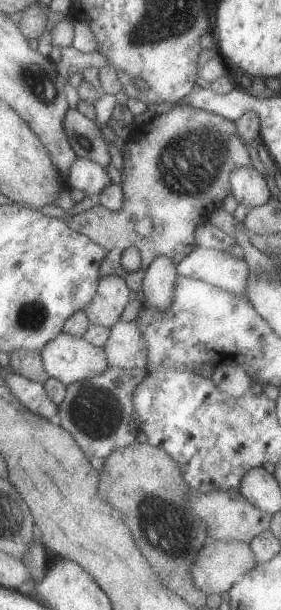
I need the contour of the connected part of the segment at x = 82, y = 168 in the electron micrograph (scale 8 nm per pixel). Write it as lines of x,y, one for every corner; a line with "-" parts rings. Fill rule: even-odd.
77,157
67,177
70,189
85,191
88,197
99,195
101,189
105,189
110,182
106,170
101,165
97,165
95,161
85,159
85,157

